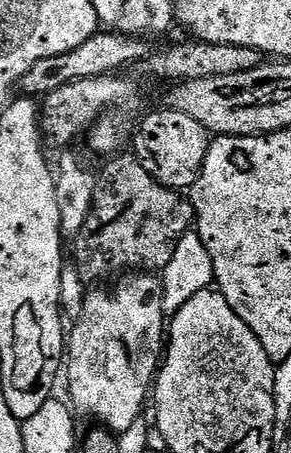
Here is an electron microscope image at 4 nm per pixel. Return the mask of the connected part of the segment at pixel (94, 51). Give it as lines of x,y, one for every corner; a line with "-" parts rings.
99,31
88,43
76,47
76,51
68,51
64,55
56,55
52,59
42,59
31,65
20,78
20,86
27,98
42,99
46,94
56,91
68,83
76,80
92,79
93,77
117,74
122,68
133,67
139,61
149,57
152,49
141,37
127,37
125,33
117,31

